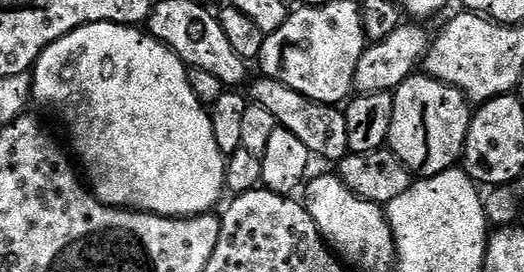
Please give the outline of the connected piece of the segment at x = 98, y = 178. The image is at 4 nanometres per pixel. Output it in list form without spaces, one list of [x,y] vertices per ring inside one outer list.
[[[123,23],[84,25],[48,45],[32,74],[33,102],[51,107],[70,126],[73,154],[82,158],[85,182],[104,205],[167,217],[193,217],[215,210],[218,198],[224,195],[228,159],[212,137],[209,110],[188,85],[186,64],[160,41]]]

